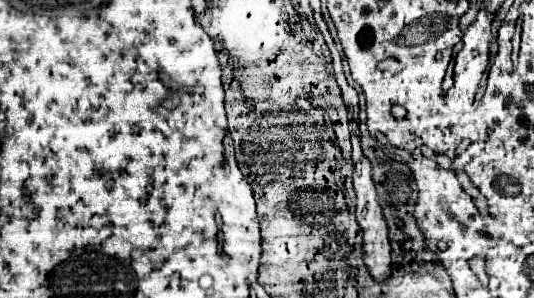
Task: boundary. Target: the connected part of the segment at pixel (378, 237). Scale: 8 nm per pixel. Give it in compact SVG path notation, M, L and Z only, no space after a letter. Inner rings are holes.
M353 146L353 186L357 194L357 222L363 230L363 252L365 252L365 264L371 272L371 276L381 282L391 274L391 246L389 246L389 232L387 232L387 222L383 218L383 210L379 204L379 194L373 182L373 168L367 156L363 154L361 146Z

